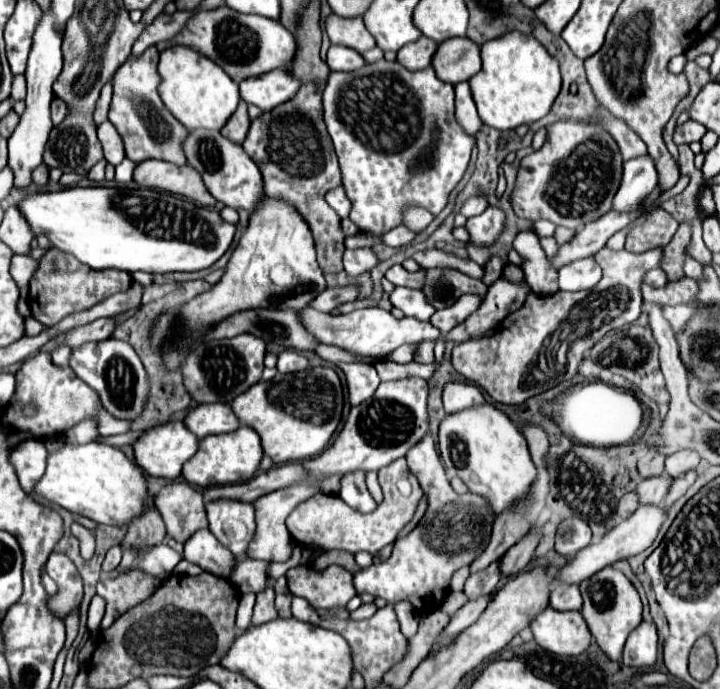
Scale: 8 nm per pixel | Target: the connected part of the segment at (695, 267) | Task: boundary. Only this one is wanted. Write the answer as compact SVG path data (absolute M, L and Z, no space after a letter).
M687 256L687 260L685 260L685 276L693 278L697 284L703 282L703 264L699 264L695 258Z

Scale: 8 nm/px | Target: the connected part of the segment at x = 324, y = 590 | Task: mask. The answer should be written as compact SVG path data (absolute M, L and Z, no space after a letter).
M327 566L325 570L291 568L287 572L287 586L293 596L305 598L315 610L345 606L357 594L351 572L341 566Z

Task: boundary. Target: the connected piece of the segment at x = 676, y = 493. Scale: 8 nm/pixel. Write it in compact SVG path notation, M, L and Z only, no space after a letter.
M687 472L687 474L675 478L675 480L673 480L673 486L671 486L671 490L669 490L669 496L667 496L667 500L663 502L663 506L669 508L677 498L681 498L681 496L687 492L687 488L689 488L693 482L695 482L695 472Z

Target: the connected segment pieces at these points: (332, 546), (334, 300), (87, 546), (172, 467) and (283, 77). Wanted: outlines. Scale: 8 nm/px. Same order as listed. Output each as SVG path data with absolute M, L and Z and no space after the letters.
M399 458L391 462L389 466L379 470L379 484L383 488L385 500L377 506L371 514L359 514L353 508L349 508L339 496L327 496L327 494L315 494L301 502L287 518L289 534L305 546L319 546L321 550L347 550L347 552L371 552L377 554L383 546L393 544L399 530L413 518L417 502L423 498L423 490L417 482L417 478L409 472L405 458Z
M349 284L349 286L339 286L339 288L325 288L323 294L319 294L313 302L311 308L319 312L331 312L333 308L353 302L359 296L359 284Z
M73 524L73 536L81 542L83 546L83 558L89 560L95 552L95 534L89 532L87 528L83 528L81 524Z
M167 422L161 426L153 426L149 430L145 430L137 442L133 444L135 450L135 462L137 466L141 466L149 476L159 476L165 480L179 480L181 478L181 468L183 464L197 452L197 436L191 434L183 422Z
M275 70L275 72L265 72L263 76L253 76L247 78L239 84L241 100L247 104L255 104L263 112L291 100L295 92L299 90L301 82L287 74L285 70Z

